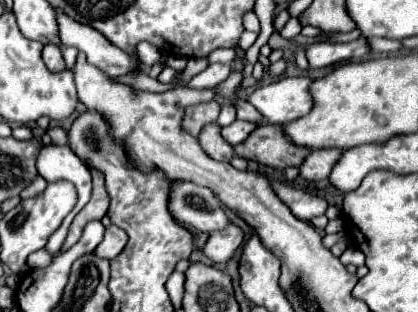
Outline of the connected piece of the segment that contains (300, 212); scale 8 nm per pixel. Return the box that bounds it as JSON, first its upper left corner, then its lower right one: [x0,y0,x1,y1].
[272,180,328,222]

